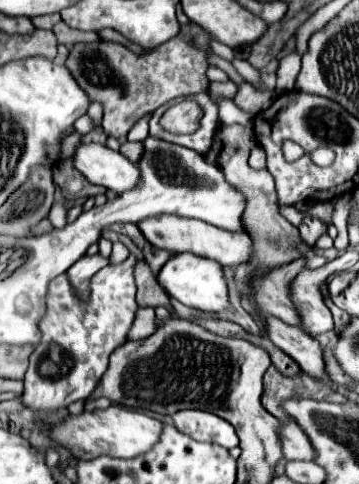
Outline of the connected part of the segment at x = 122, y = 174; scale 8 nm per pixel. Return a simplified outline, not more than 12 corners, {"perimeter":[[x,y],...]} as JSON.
{"perimeter":[[81,143],[73,167],[117,195],[139,183],[135,163]]}

